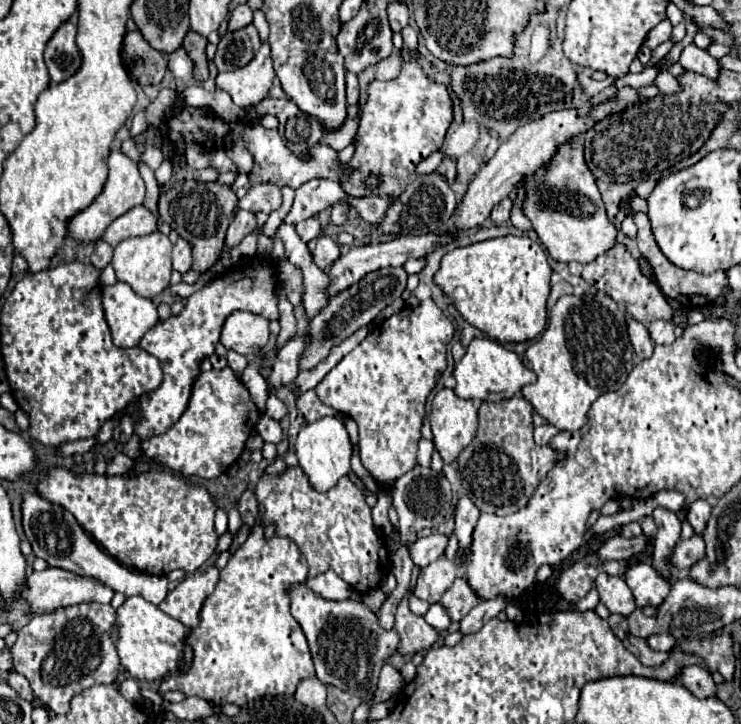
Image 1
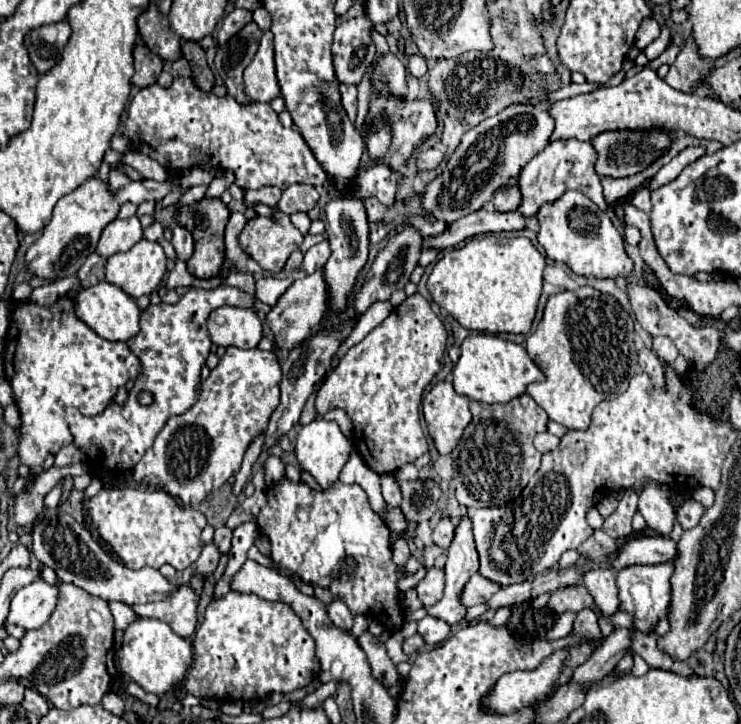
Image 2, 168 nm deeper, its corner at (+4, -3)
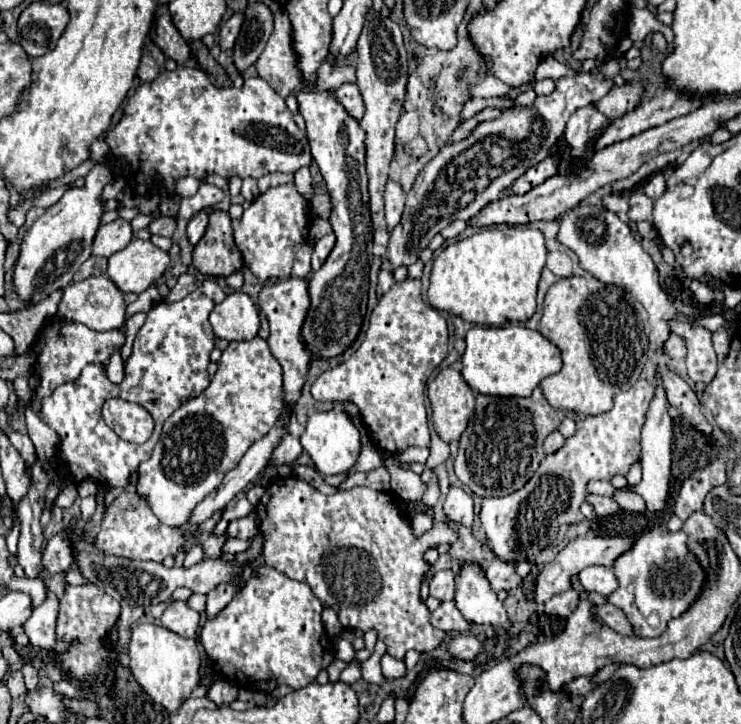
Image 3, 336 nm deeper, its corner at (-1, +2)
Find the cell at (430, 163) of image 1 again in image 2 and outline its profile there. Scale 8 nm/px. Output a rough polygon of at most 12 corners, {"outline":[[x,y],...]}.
{"outline":[[296,184],[282,192],[278,210],[310,212],[320,200],[314,186]]}

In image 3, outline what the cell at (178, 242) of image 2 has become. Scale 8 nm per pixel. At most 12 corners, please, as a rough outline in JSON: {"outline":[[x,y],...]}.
{"outline":[[207,209],[189,221],[187,237],[191,245],[203,237],[209,221]]}

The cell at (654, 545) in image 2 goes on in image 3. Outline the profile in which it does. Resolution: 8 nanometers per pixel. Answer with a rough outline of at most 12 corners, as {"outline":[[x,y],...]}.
{"outline":[[631,537],[569,541],[533,583],[533,601],[545,603],[571,589],[587,565],[611,567]]}

